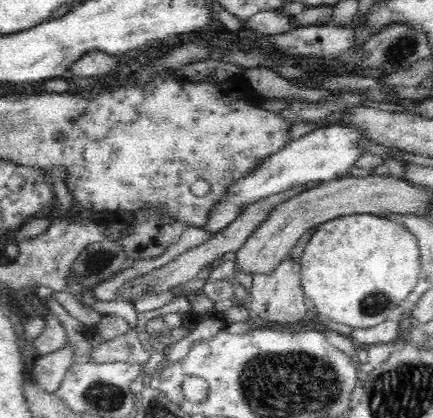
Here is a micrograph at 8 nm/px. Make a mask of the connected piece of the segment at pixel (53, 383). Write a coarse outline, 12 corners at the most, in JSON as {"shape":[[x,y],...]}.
{"shape":[[74,346],[38,357],[29,371],[54,393],[75,364]]}

